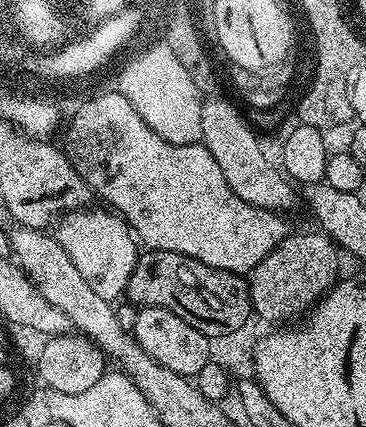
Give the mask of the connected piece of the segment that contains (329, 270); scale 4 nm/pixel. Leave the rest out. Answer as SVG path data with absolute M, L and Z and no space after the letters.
M288 233L281 244L277 244L277 248L273 248L273 252L269 252L269 256L251 270L251 309L264 323L287 324L306 315L340 277L339 246L327 234L316 233Z

